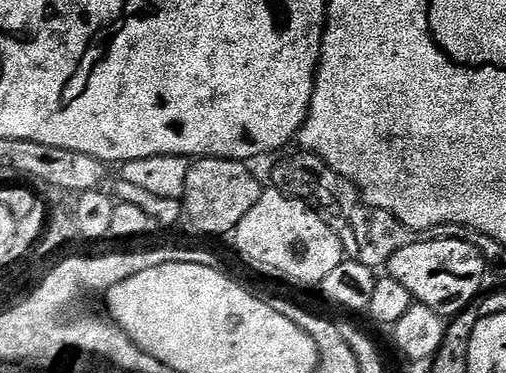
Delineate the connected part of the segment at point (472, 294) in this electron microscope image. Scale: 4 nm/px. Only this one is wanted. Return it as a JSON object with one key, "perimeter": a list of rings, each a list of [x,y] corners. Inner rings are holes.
{"perimeter":[[[443,237],[433,241],[414,239],[409,245],[402,247],[398,255],[390,258],[386,273],[402,283],[406,291],[410,291],[415,304],[430,307],[430,311],[440,317],[451,319],[463,309],[469,308],[481,296],[484,276],[489,276],[490,270],[478,247],[474,247],[469,241]]]}

